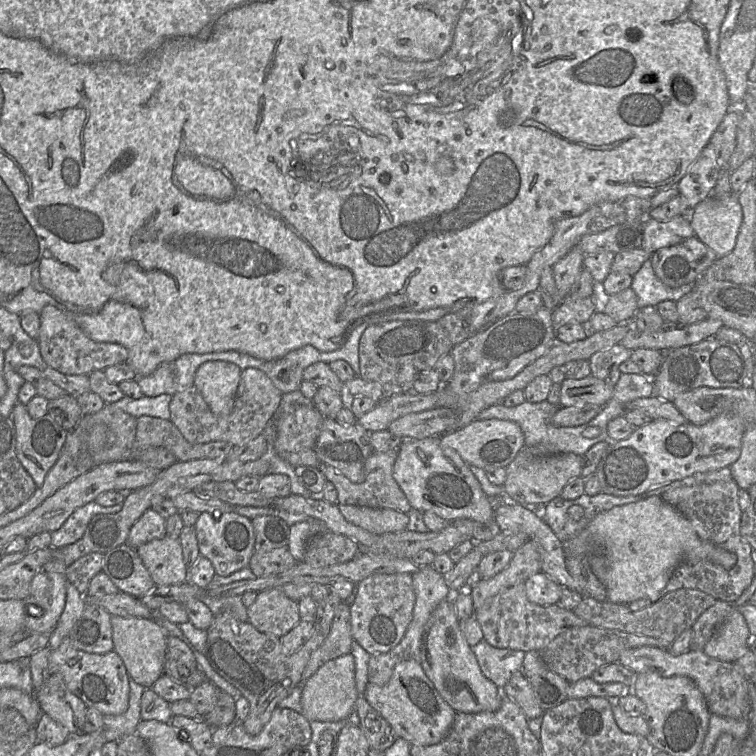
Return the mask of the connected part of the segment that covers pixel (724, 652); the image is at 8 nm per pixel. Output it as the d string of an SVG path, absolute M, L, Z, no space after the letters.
M734 609L717 627L703 652L709 657L735 662L750 648L750 631L741 613Z

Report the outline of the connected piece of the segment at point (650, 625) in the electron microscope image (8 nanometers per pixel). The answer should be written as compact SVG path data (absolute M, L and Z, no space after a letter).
M682 588L665 594L658 601L639 611L631 611L628 604L600 602L584 597L573 612L591 626L653 637L659 642L660 648L668 649L683 631L692 629L698 617L716 601L713 596L700 590Z

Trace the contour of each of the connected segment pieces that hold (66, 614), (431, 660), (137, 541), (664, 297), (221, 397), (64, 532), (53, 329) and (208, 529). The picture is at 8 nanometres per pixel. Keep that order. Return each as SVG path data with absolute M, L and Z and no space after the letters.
M70 582L66 588L66 604L59 621L50 634L48 647L57 649L69 633L86 608L86 600Z
M451 598L436 607L426 625L421 666L443 699L456 712L494 712L500 708L503 689L482 673L472 647L461 632L455 603Z
M148 509L131 527L127 541L133 549L166 536L166 519L157 511Z
M646 260L638 272L632 275L631 288L637 295L638 309L647 306L656 306L663 301L680 300L691 292L694 284L672 288L664 284L655 274L651 260Z
M208 361L197 369L193 385L216 416L232 412L241 372L237 365L225 361Z
M95 501L78 508L59 529L51 532L51 547L60 548L77 542L82 538L90 520L95 515L116 514L122 508L123 503L103 507Z
M45 306L39 313L39 318L37 342L45 366L67 375L89 375L93 371L103 371L109 366L127 361L128 351L124 346L92 340L71 317L55 306Z
M201 512L194 525L200 556L211 561L216 574L228 576L248 567L254 554L255 533L251 519L236 512Z

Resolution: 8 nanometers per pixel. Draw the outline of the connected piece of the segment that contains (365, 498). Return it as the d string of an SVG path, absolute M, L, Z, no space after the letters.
M393 449L387 452L373 453L369 456L364 463L366 478L362 483L350 481L340 471L327 464L318 464L317 468L323 473L326 480L335 486L338 492L337 504L388 508L402 513L408 513L412 507L393 477L393 466L397 455L398 451Z

